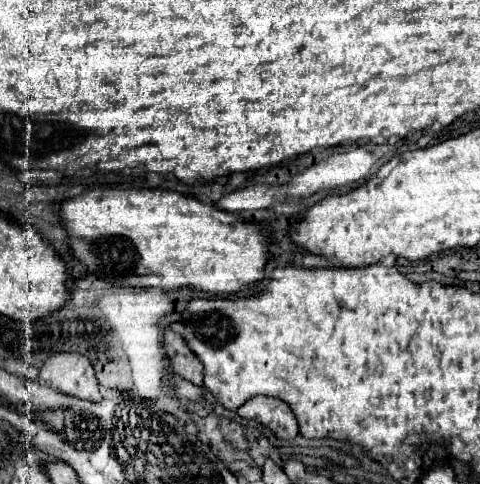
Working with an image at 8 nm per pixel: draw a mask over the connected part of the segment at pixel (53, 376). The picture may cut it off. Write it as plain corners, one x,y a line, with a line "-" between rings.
54,352
42,364
38,382
46,382
58,392
100,402
98,380
90,360
80,352

